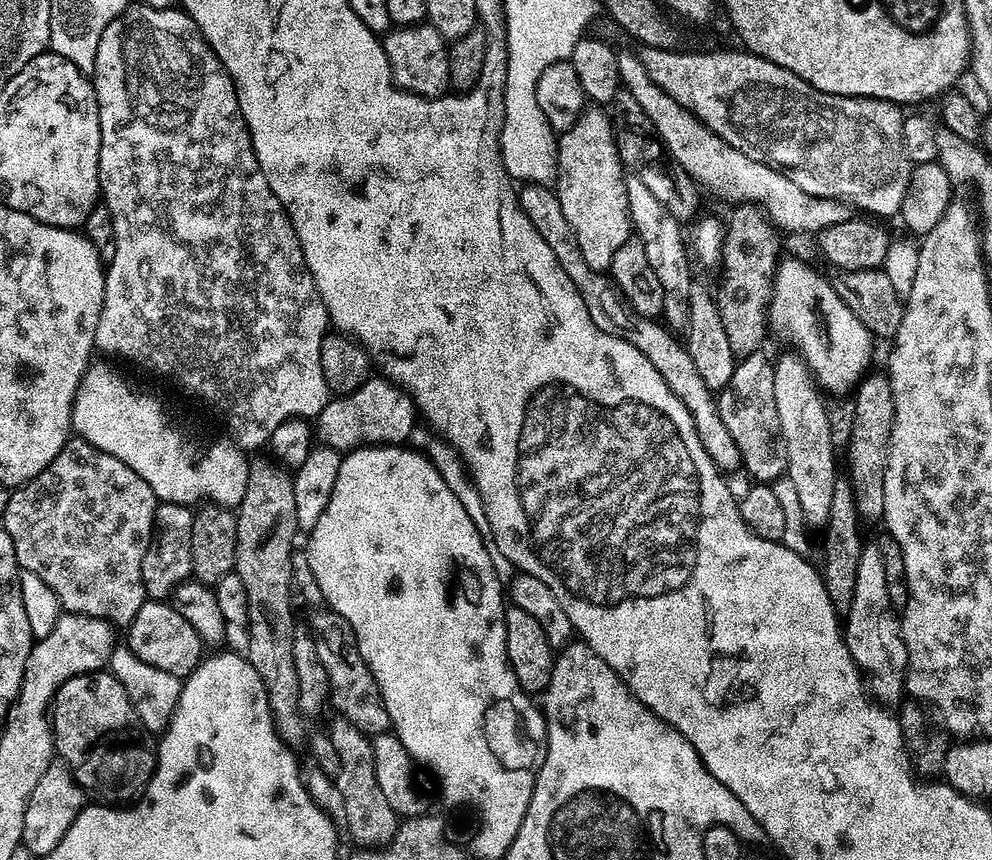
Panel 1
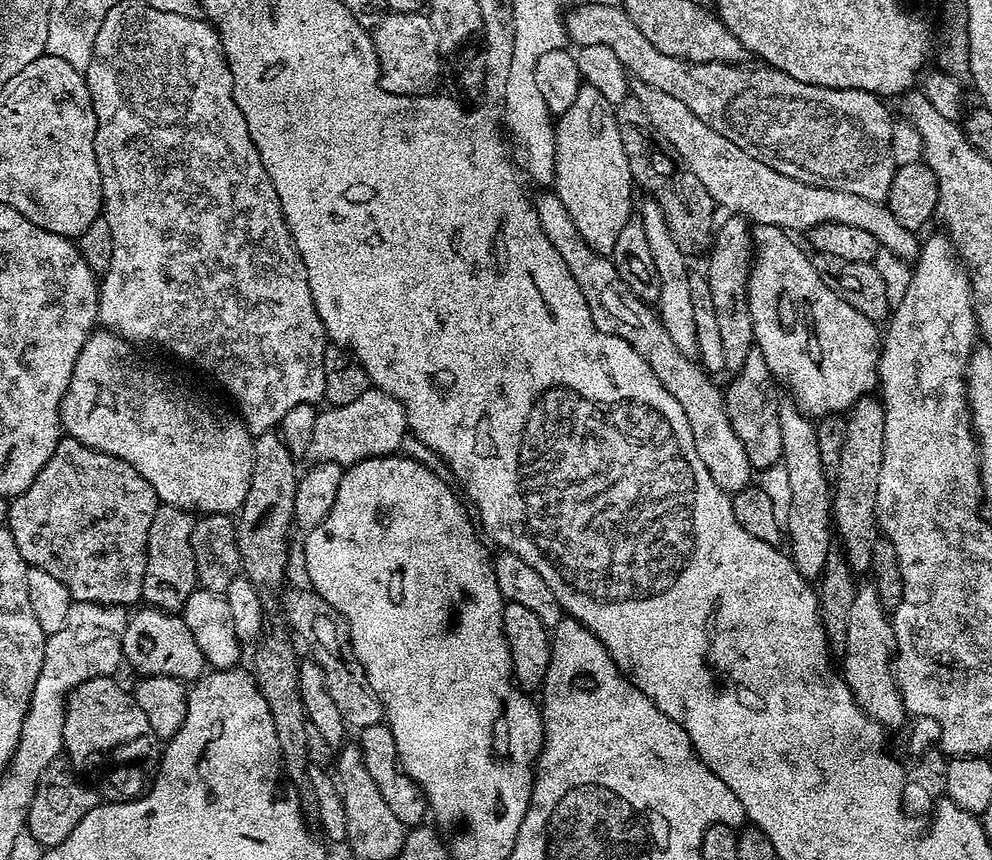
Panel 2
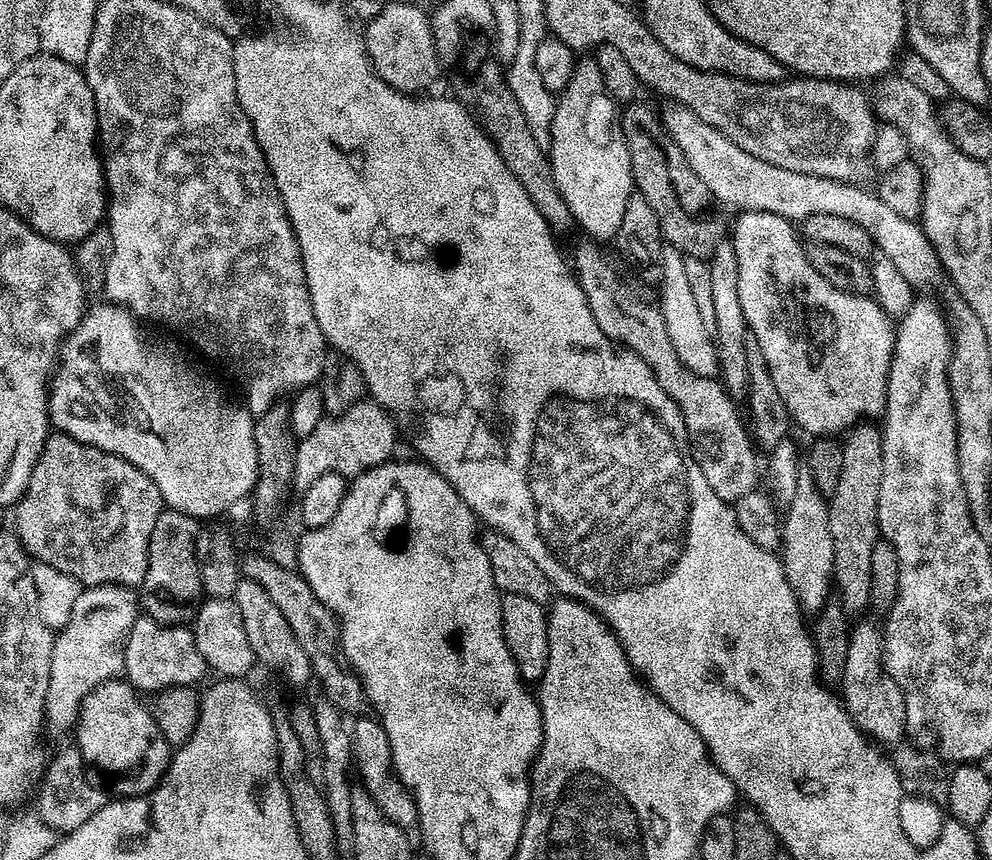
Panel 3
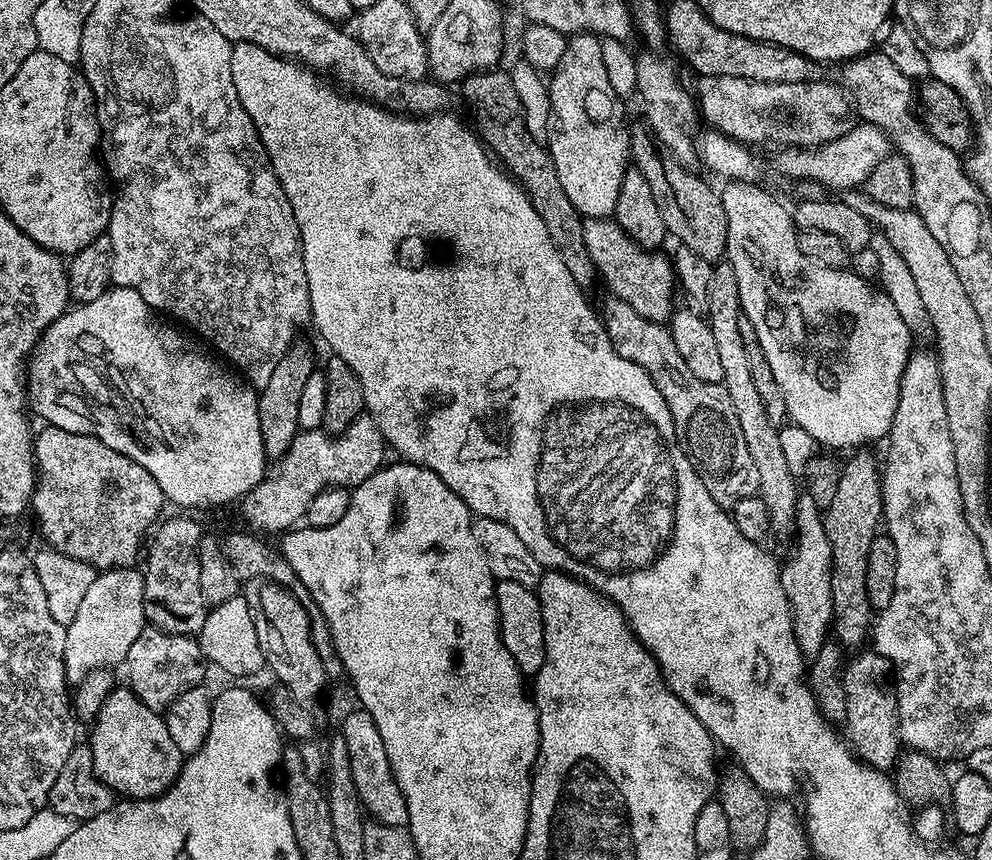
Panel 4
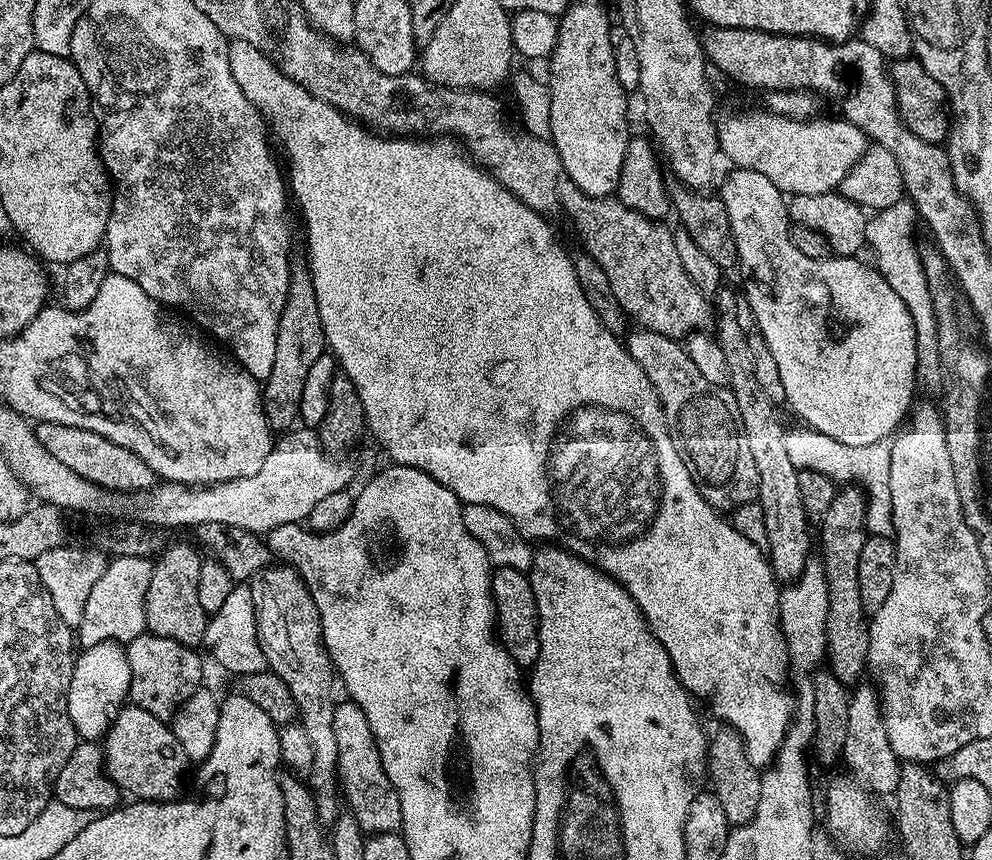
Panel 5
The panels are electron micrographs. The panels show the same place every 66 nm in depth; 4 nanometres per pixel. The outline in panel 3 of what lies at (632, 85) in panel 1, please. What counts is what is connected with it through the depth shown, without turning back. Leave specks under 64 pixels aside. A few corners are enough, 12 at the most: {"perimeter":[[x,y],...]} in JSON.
{"perimeter":[[686,106],[658,115],[721,205],[838,214],[913,290],[942,280],[916,220],[860,184],[782,170]]}

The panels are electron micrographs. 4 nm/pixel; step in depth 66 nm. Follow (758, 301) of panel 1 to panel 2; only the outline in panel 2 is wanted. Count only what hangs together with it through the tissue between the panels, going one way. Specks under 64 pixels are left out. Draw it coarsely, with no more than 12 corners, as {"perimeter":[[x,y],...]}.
{"perimeter":[[747,216],[719,221],[706,253],[710,298],[735,374],[756,343]]}

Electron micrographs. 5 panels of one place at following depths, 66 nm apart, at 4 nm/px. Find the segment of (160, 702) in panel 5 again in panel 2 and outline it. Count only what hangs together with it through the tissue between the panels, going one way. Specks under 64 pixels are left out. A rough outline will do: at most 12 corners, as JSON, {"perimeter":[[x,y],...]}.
{"perimeter":[[140,606],[122,650],[140,676],[206,672],[183,615]]}

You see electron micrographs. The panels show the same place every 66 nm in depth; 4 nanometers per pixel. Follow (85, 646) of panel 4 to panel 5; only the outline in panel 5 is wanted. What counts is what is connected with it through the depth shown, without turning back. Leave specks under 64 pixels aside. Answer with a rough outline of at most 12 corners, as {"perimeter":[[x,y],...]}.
{"perimeter":[[112,556],[82,610],[85,649],[141,636],[153,561]]}

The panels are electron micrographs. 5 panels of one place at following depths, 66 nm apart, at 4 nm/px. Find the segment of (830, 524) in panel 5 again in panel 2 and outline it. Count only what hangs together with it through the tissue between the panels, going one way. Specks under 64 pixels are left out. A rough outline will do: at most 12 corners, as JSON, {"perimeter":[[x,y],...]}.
{"perimeter":[[884,405],[848,409],[832,522],[853,572],[878,535]]}

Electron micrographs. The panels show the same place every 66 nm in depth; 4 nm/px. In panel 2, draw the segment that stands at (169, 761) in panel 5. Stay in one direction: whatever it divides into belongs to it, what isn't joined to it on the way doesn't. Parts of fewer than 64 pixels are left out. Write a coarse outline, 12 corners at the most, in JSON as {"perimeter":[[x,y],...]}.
{"perimeter":[[116,678],[66,697],[64,752],[101,793],[155,780],[162,744]]}

